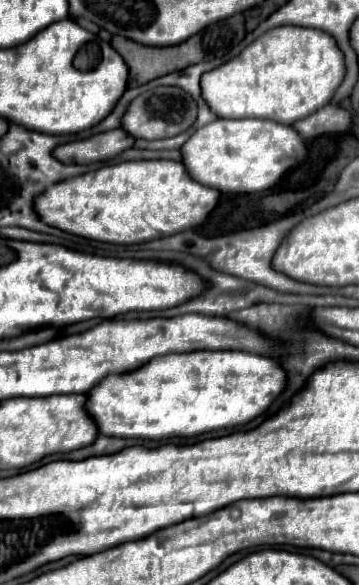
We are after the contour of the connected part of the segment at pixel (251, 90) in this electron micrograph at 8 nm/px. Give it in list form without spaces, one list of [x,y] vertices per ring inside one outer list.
[[[284,25],[266,31],[240,55],[204,73],[200,89],[202,99],[218,117],[256,117],[290,125],[324,107],[342,83],[342,75],[342,51],[330,35],[310,27]]]

